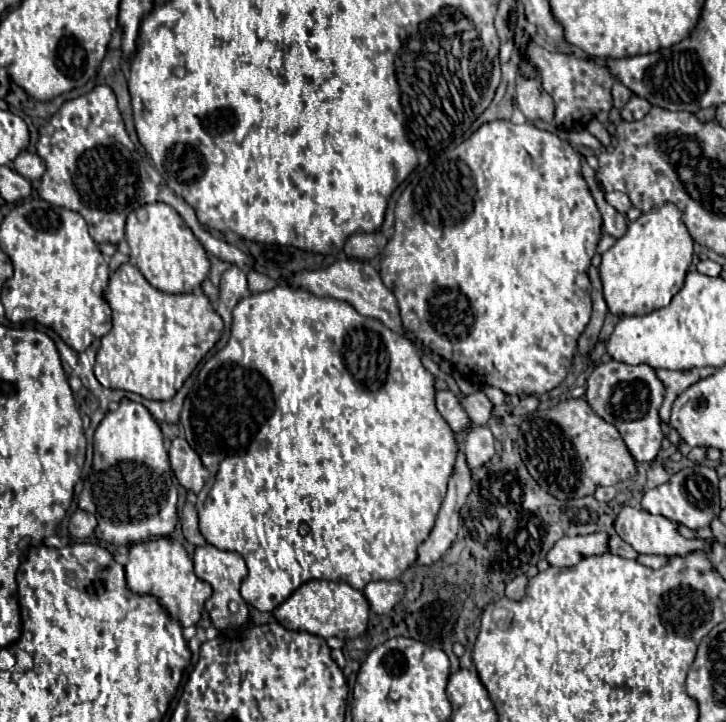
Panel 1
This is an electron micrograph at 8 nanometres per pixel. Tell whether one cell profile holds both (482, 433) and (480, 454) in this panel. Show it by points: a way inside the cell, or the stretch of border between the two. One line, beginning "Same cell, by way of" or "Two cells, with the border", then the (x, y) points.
Same cell, by way of (475, 442)

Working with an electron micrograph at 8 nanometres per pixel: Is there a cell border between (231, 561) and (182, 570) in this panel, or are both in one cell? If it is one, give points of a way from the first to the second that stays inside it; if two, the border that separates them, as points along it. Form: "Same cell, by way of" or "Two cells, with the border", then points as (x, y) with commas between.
Two cells, with the border (191, 554), (196, 576), (204, 579), (212, 587), (212, 595), (206, 600), (205, 611)

